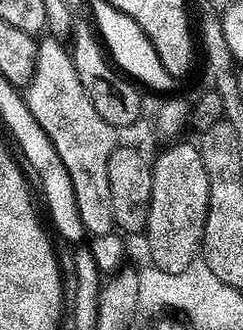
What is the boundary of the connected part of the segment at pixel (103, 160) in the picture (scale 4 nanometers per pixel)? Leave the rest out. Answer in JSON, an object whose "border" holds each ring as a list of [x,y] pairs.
{"border":[[[44,36],[36,43],[36,67],[34,76],[26,88],[28,107],[38,120],[42,132],[50,136],[58,156],[62,156],[62,164],[66,164],[66,172],[70,172],[70,184],[74,184],[74,200],[78,200],[78,216],[82,216],[85,235],[97,238],[106,236],[116,230],[114,224],[114,207],[110,200],[110,152],[114,152],[118,145],[118,130],[102,120],[98,111],[91,103],[88,95],[88,88],[80,81],[78,72],[72,62],[72,55],[69,47],[61,39],[51,36]]]}

